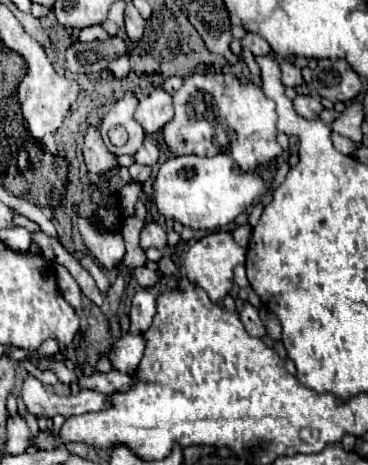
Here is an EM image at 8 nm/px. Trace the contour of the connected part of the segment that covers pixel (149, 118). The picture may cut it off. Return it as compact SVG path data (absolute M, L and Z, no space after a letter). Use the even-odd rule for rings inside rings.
M155 88L149 96L139 100L135 120L145 128L147 134L159 132L169 118L173 118L173 102L171 96L161 88Z

